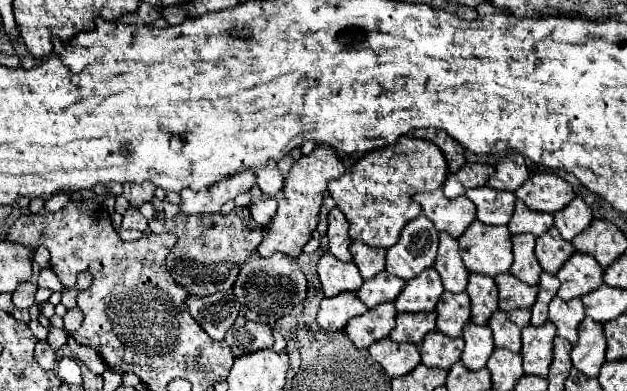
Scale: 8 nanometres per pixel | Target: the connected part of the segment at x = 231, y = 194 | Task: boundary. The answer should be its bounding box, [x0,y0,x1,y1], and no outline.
[181,171,255,215]

